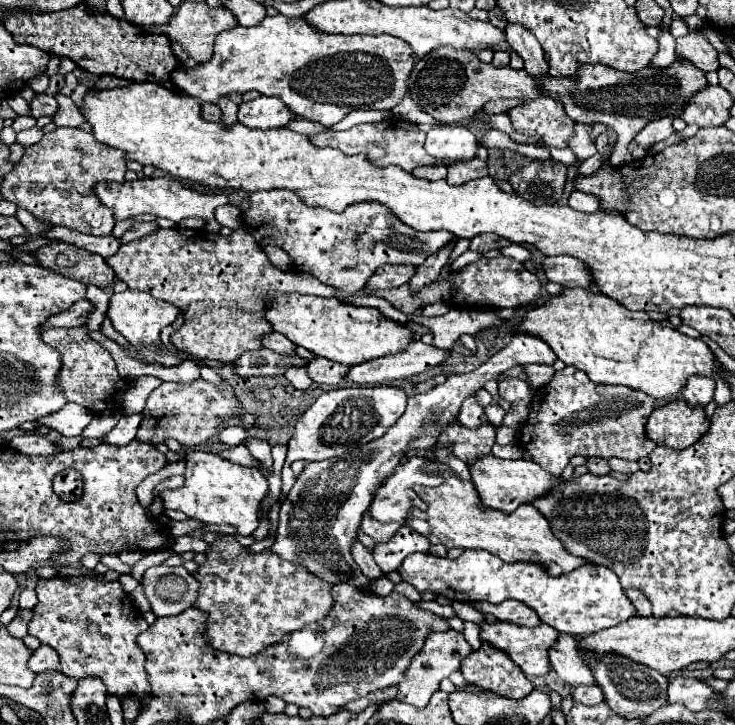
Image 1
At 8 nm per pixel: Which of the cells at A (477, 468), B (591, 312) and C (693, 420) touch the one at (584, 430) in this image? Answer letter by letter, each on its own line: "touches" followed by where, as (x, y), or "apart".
A: touches (545, 469)
B: touches (610, 384)
C: touches (646, 432)

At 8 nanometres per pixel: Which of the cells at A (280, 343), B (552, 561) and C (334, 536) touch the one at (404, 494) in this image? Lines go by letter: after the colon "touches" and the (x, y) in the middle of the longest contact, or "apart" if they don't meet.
A: apart
B: touches (421, 497)
C: touches (382, 483)

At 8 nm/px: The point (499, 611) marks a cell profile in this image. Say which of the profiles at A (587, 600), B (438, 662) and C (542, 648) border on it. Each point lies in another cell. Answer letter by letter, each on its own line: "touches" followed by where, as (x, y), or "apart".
A: touches (534, 611)
B: apart
C: touches (520, 624)

